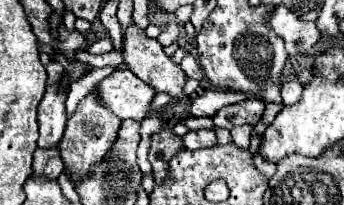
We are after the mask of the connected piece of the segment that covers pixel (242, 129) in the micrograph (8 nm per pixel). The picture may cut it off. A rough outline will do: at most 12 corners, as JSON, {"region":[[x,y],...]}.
{"region":[[252,126],[232,130],[234,144],[248,148]]}

